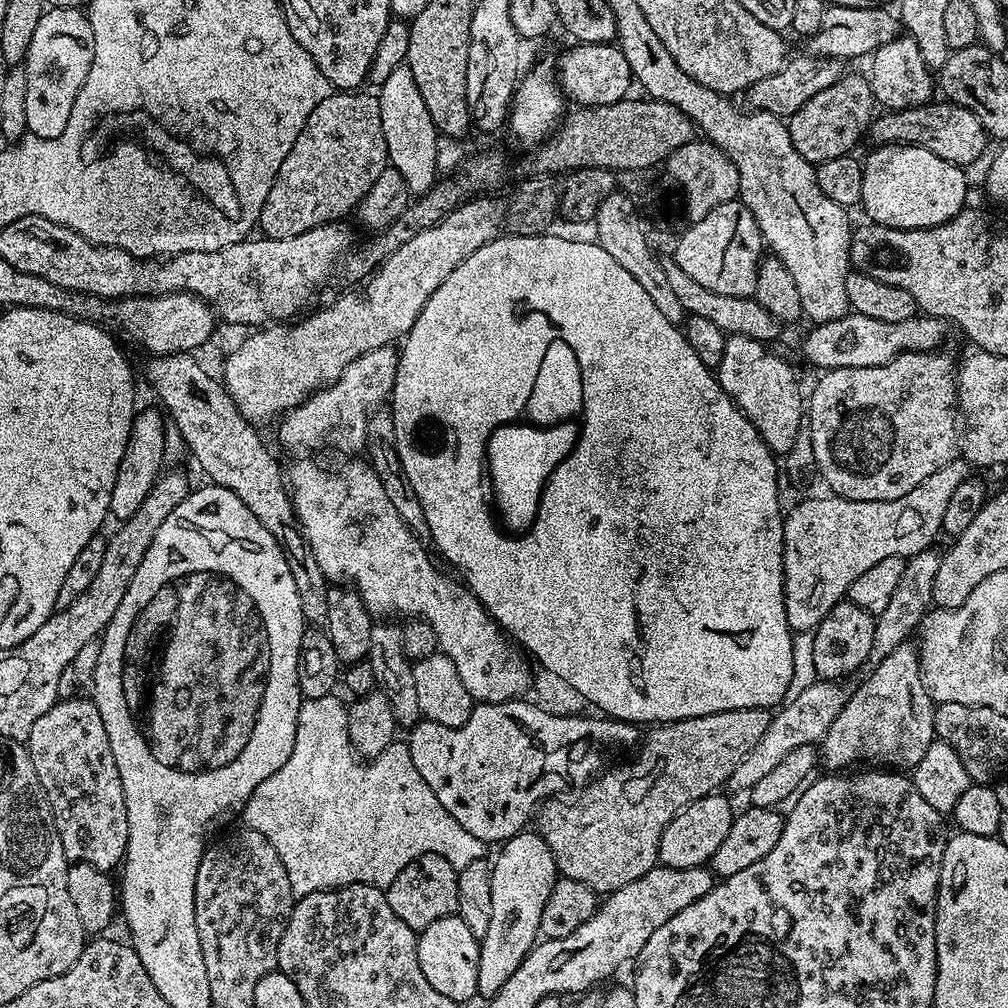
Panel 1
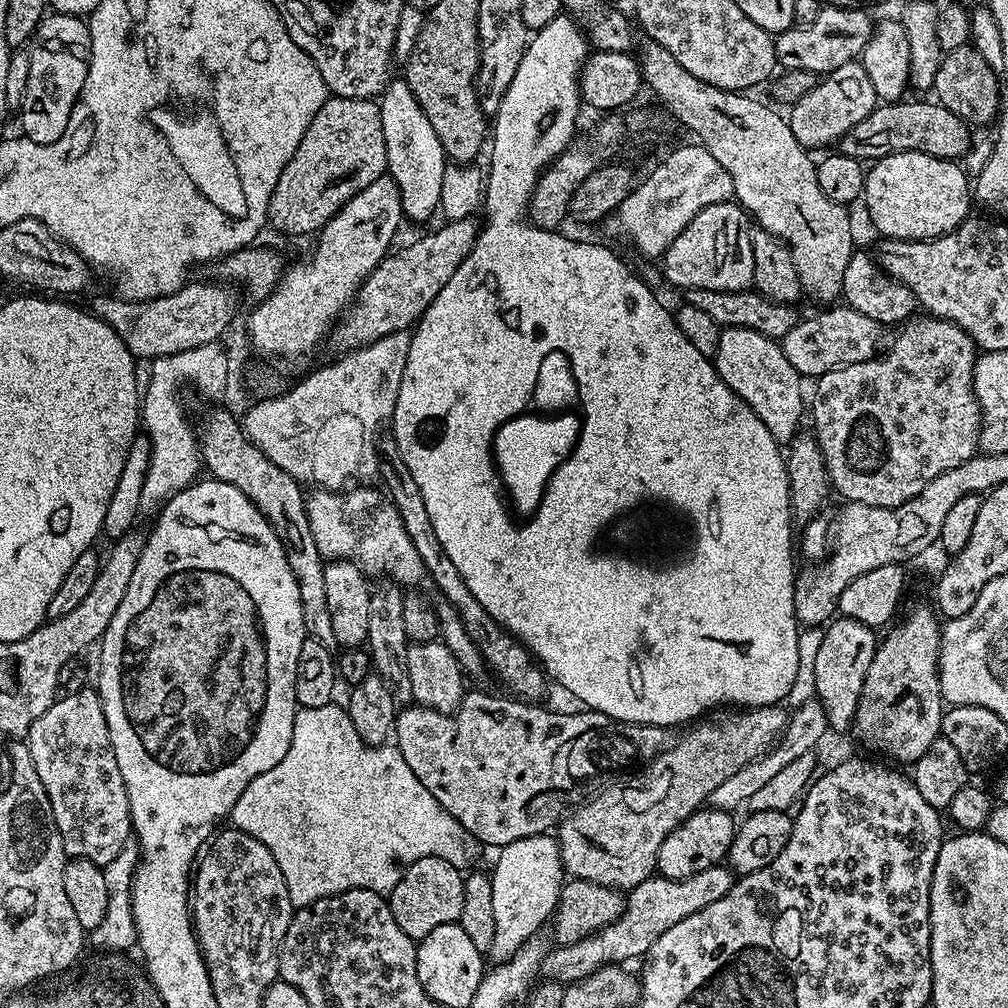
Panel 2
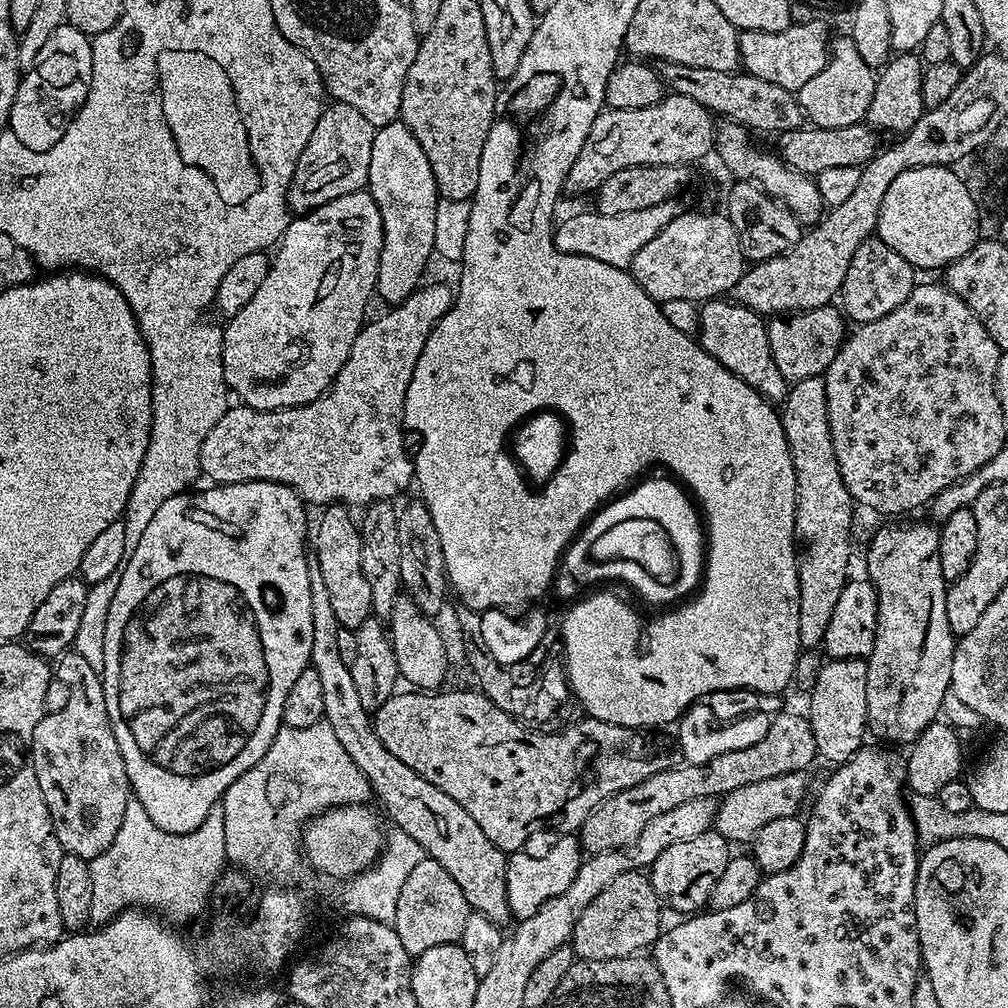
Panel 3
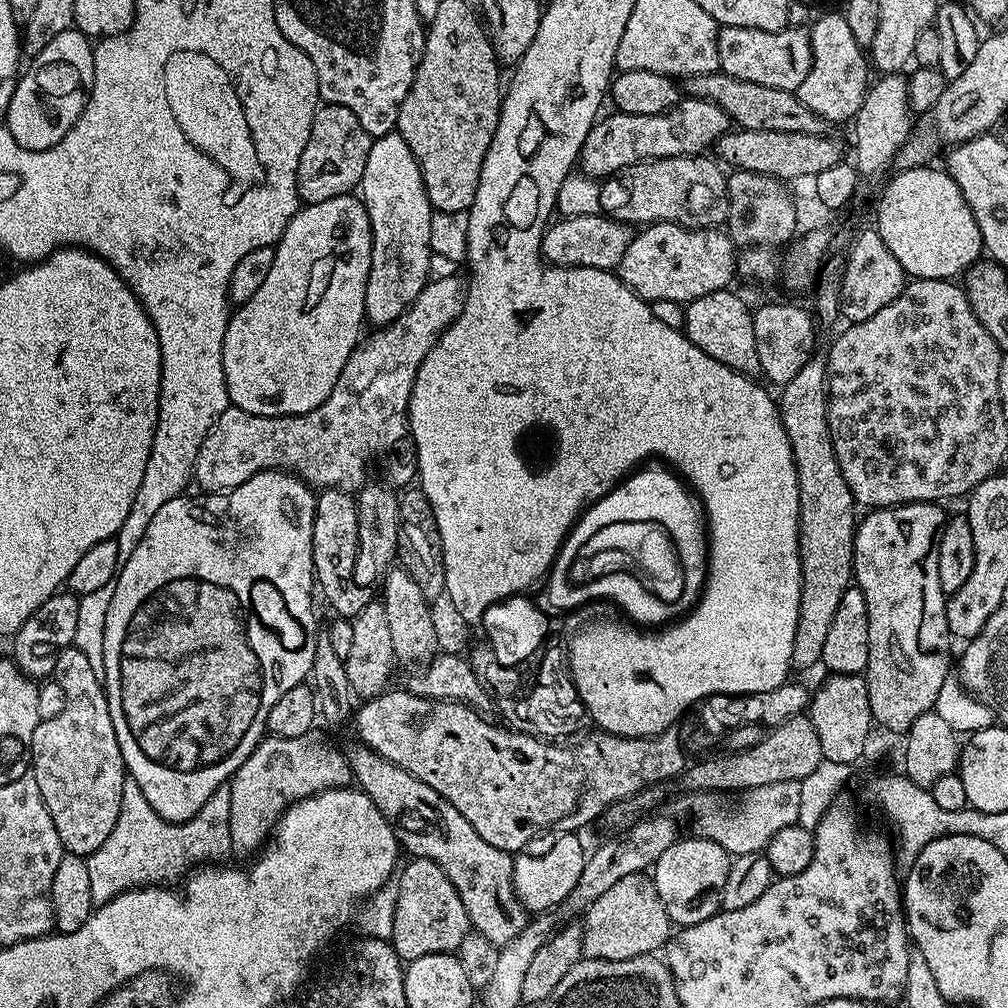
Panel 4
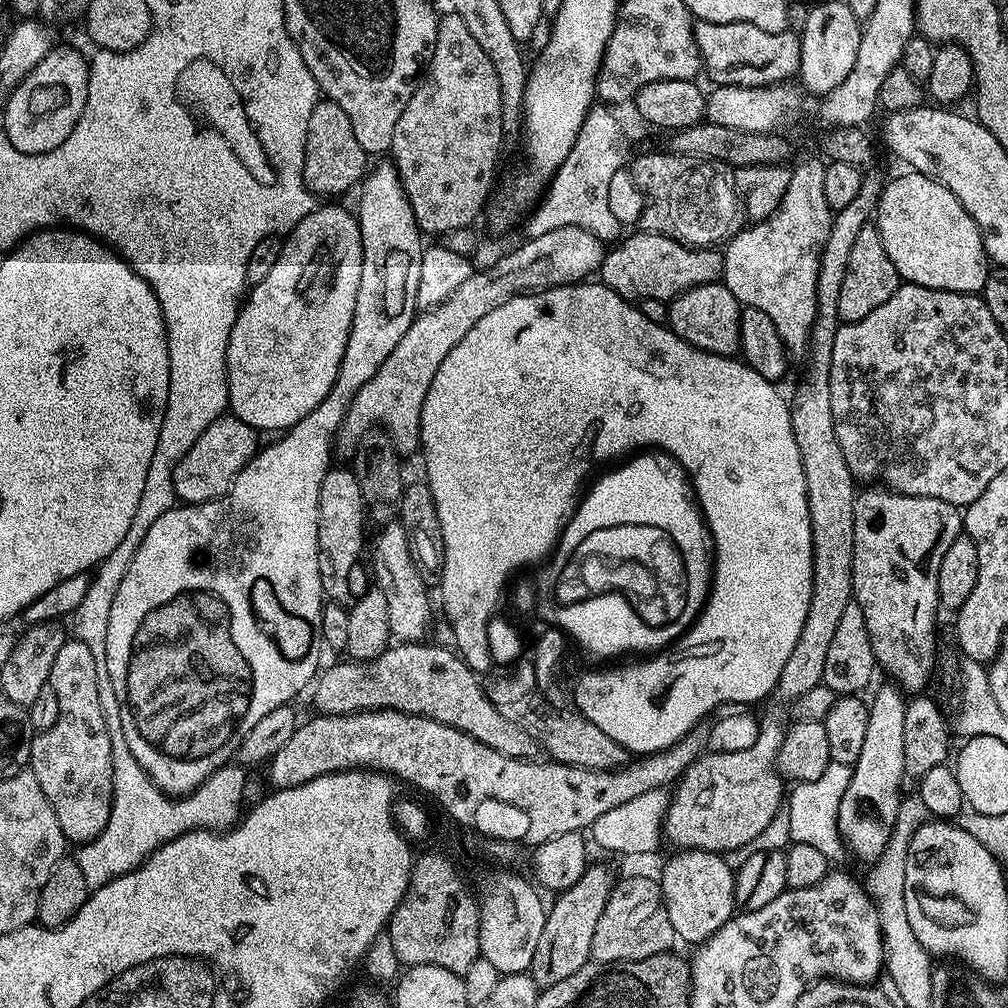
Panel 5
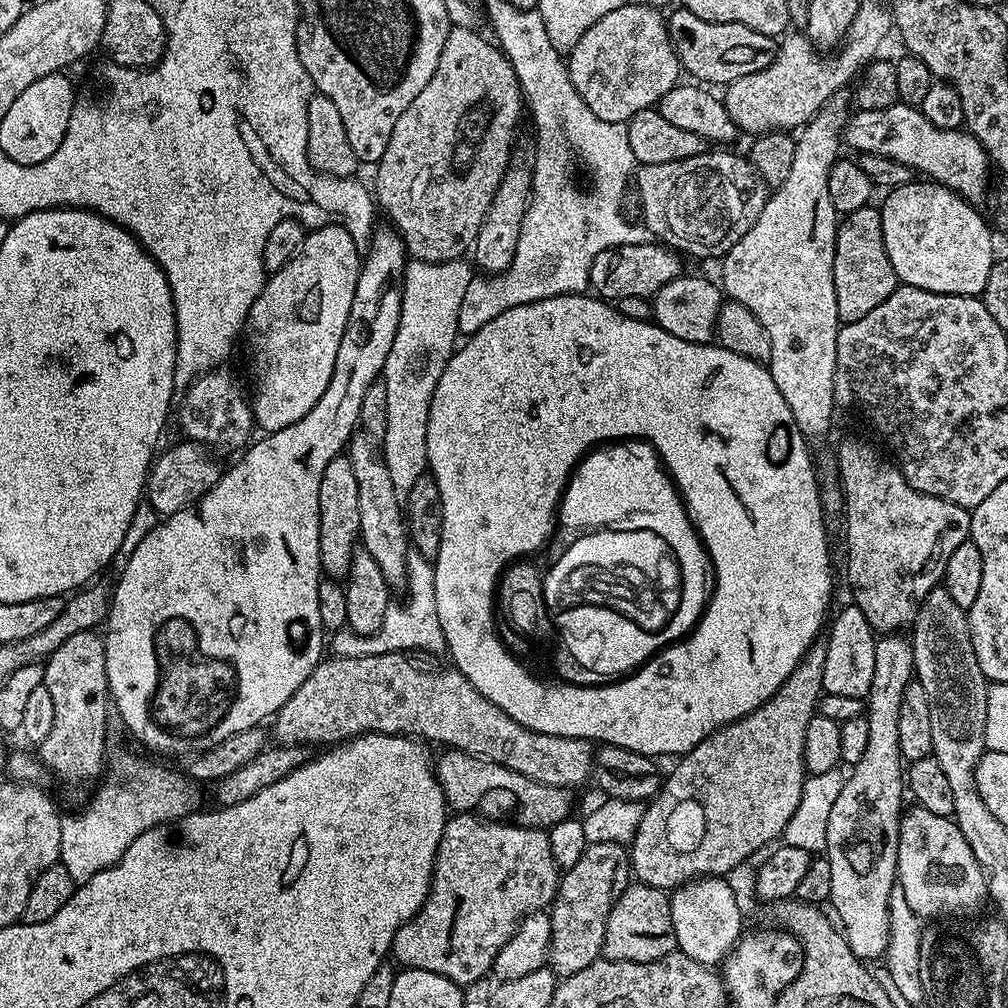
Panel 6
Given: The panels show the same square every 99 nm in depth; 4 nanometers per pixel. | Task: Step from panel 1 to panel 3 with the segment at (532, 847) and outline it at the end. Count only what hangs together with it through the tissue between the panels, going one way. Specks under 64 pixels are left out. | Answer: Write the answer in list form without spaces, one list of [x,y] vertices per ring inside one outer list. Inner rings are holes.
[[[561,835],[553,848],[545,850],[541,856],[531,856],[528,850],[517,850],[507,857],[506,899],[509,913],[517,921],[538,914],[540,907],[550,898],[562,894],[578,874],[582,863],[582,845],[575,835]]]

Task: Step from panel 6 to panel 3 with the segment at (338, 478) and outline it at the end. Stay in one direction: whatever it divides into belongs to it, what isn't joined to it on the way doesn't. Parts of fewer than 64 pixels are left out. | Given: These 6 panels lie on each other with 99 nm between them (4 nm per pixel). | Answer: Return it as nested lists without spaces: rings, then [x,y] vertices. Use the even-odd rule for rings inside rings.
[[[329,504],[323,509],[320,521],[316,524],[316,537],[311,537],[310,544],[314,549],[314,555],[318,560],[320,570],[322,570],[323,581],[326,582],[327,593],[330,594],[331,609],[341,629],[355,630],[362,626],[372,616],[372,599],[370,598],[370,582],[366,582],[366,574],[362,568],[362,550],[364,541],[361,529],[358,524],[352,521],[352,516],[347,507],[343,504]]]

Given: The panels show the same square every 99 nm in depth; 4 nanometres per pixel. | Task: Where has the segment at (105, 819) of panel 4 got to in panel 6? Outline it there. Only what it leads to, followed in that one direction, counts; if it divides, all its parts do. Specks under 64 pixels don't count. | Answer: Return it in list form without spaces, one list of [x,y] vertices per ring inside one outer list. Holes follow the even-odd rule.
[[[96,630],[73,634],[43,665],[43,684],[54,702],[54,724],[38,745],[38,759],[62,783],[88,784],[106,768],[104,743],[108,740],[110,693],[105,637]]]

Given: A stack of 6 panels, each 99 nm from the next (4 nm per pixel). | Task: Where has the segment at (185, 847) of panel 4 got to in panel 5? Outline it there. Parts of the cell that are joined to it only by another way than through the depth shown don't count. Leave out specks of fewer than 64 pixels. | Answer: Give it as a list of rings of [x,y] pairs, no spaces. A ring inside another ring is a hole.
[[[112,730],[110,742],[110,758],[114,766],[110,822],[106,822],[106,830],[102,830],[98,838],[88,844],[79,845],[74,852],[74,858],[78,866],[82,866],[82,874],[89,889],[101,888],[106,882],[134,871],[154,854],[154,850],[182,834],[227,832],[228,829],[236,827],[246,808],[244,787],[248,784],[248,776],[244,773],[247,771],[239,763],[224,764],[187,796],[173,798],[158,787],[150,774],[142,770],[142,766],[138,766],[138,758],[134,758],[134,754],[130,754],[130,746],[126,746],[126,734]]]

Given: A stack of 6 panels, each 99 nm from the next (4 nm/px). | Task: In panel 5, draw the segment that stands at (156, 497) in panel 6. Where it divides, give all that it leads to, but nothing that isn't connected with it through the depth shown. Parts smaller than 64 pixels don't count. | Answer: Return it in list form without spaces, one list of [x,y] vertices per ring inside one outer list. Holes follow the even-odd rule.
[[[231,414],[220,416],[213,424],[206,426],[206,430],[202,430],[202,438],[198,438],[198,442],[194,442],[190,450],[186,450],[172,472],[172,485],[177,501],[191,506],[225,496],[233,478],[243,472],[244,467],[256,455],[256,436],[258,437],[257,429],[246,426],[246,422]]]

